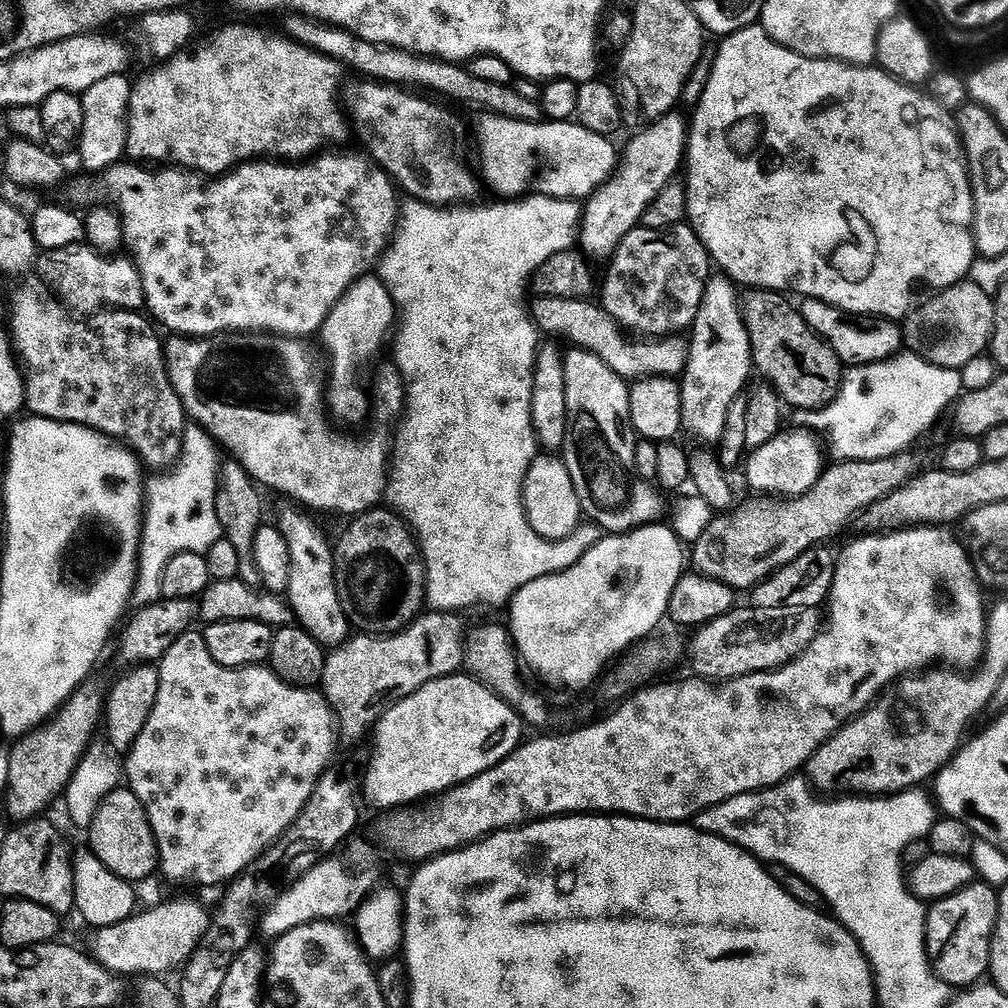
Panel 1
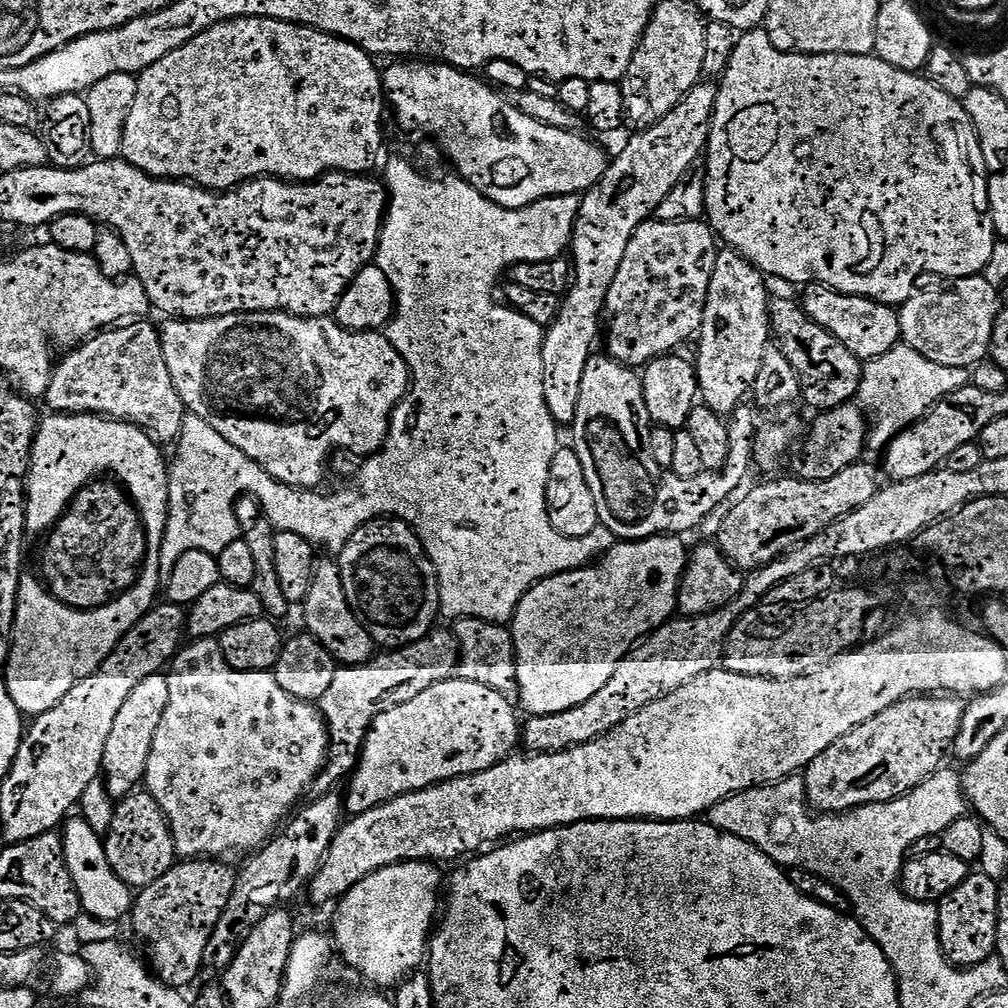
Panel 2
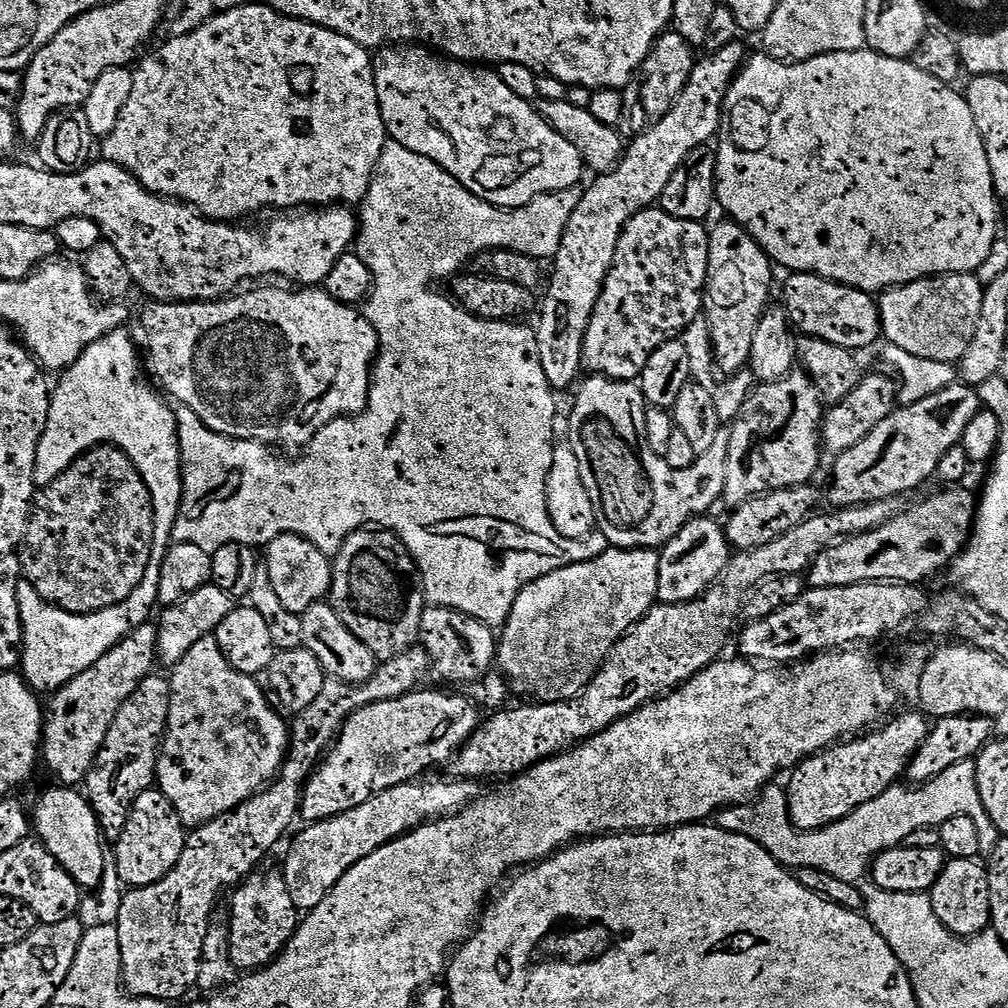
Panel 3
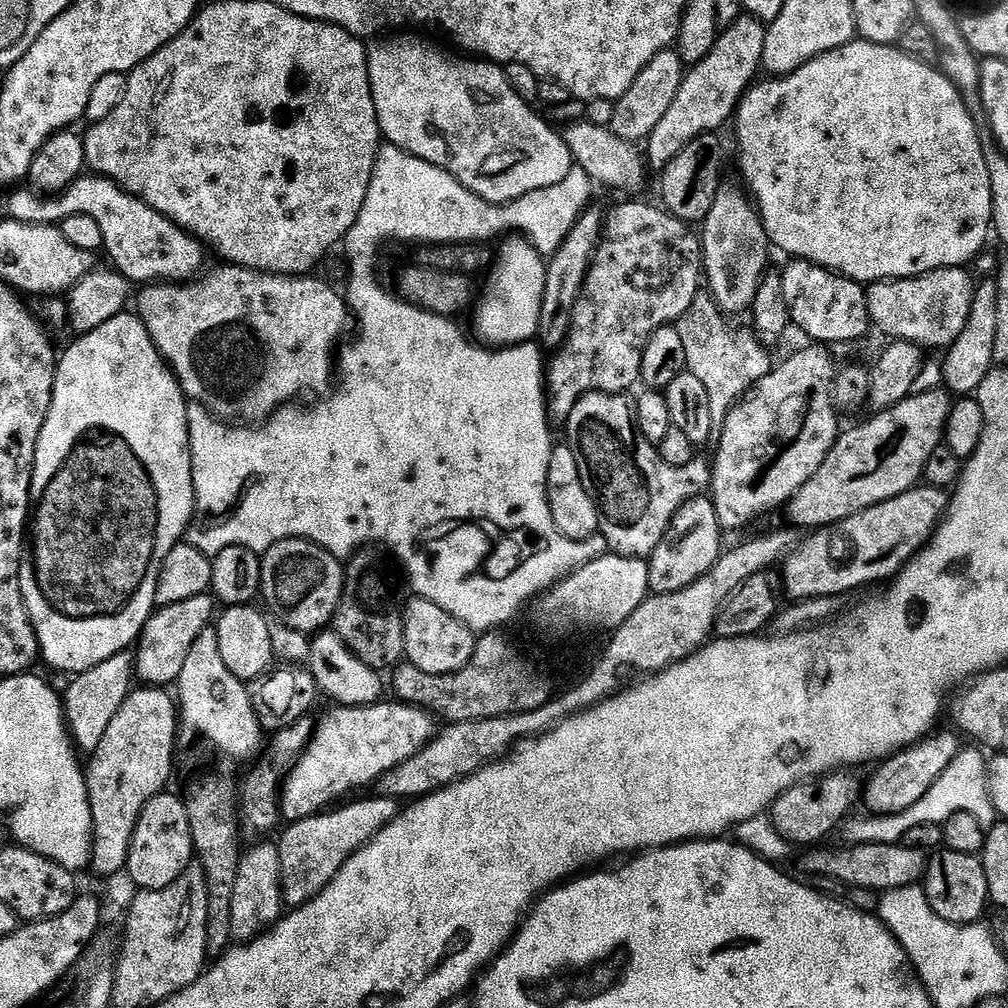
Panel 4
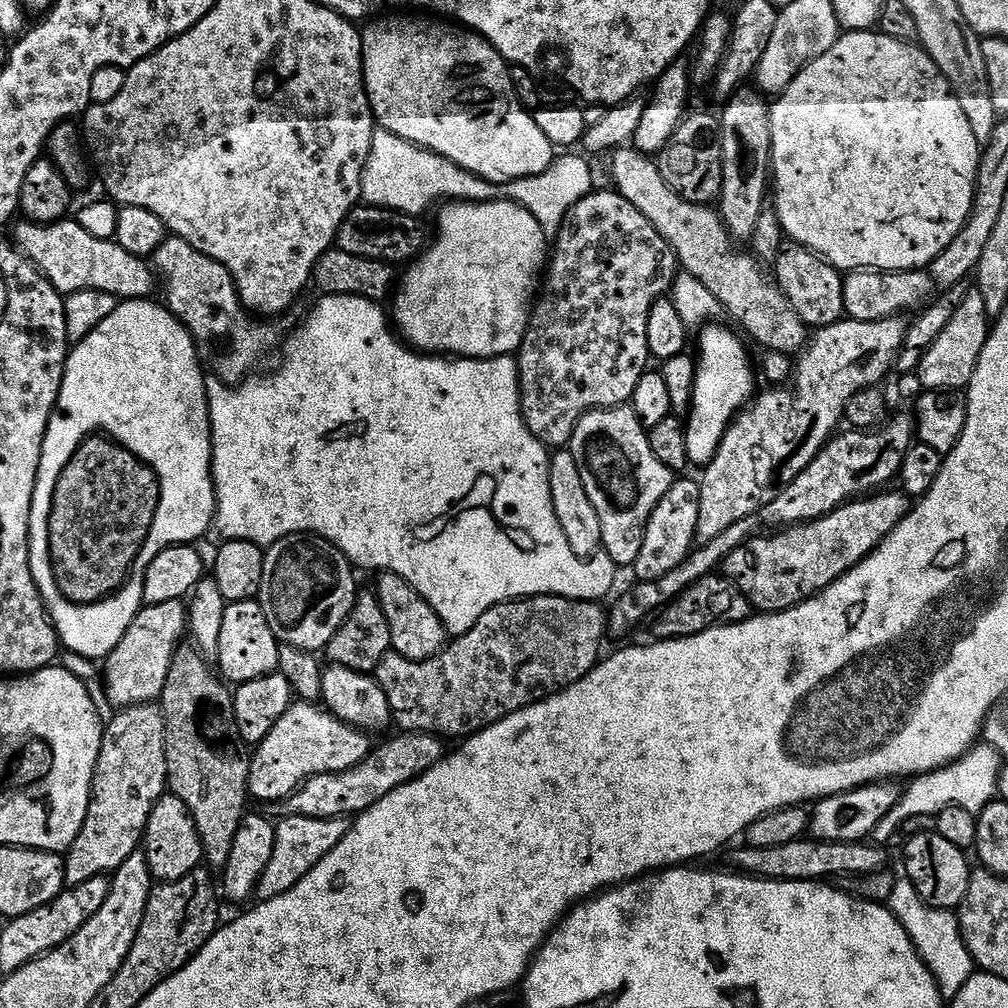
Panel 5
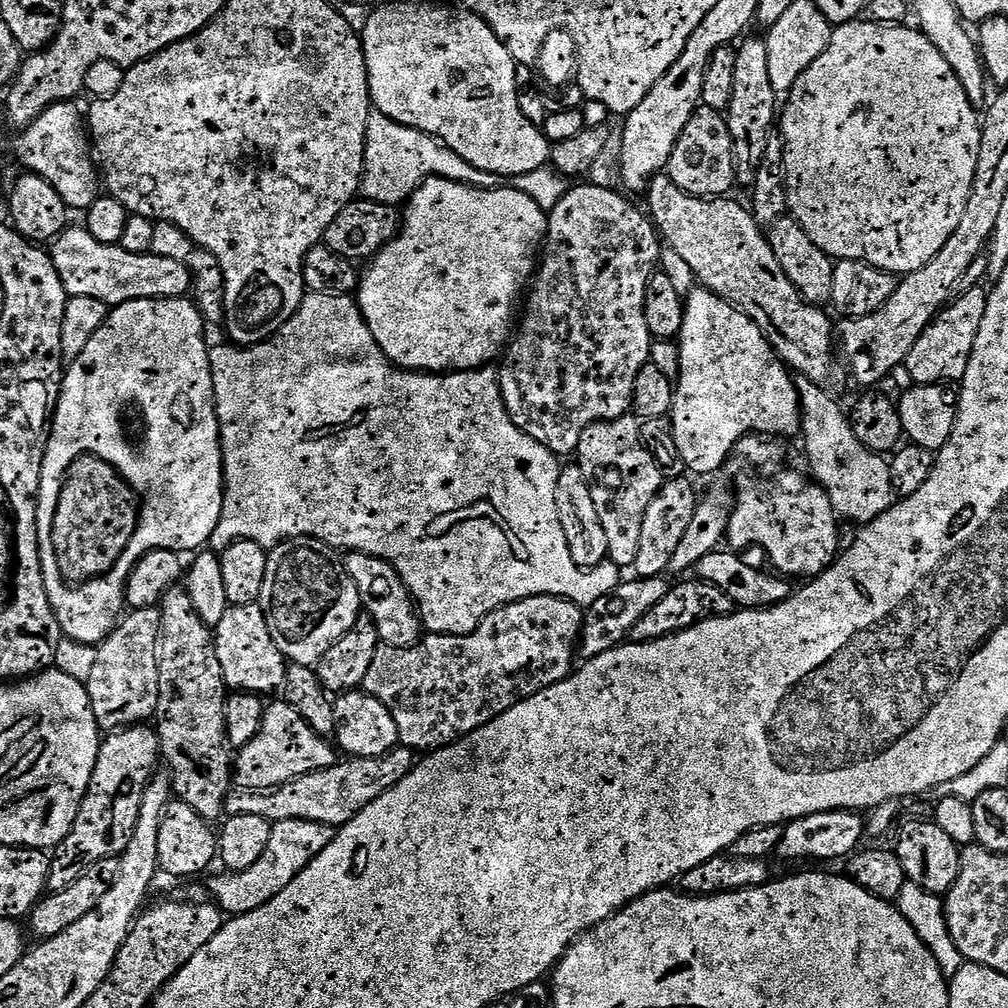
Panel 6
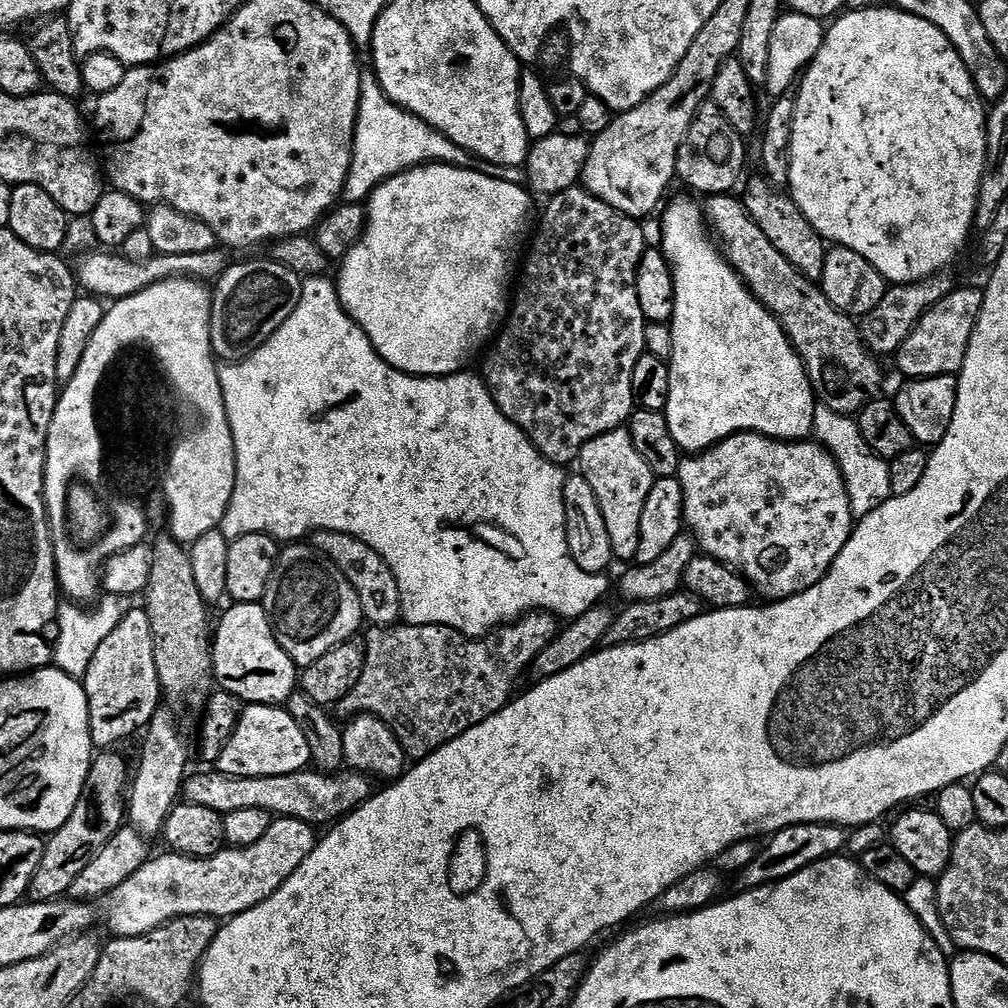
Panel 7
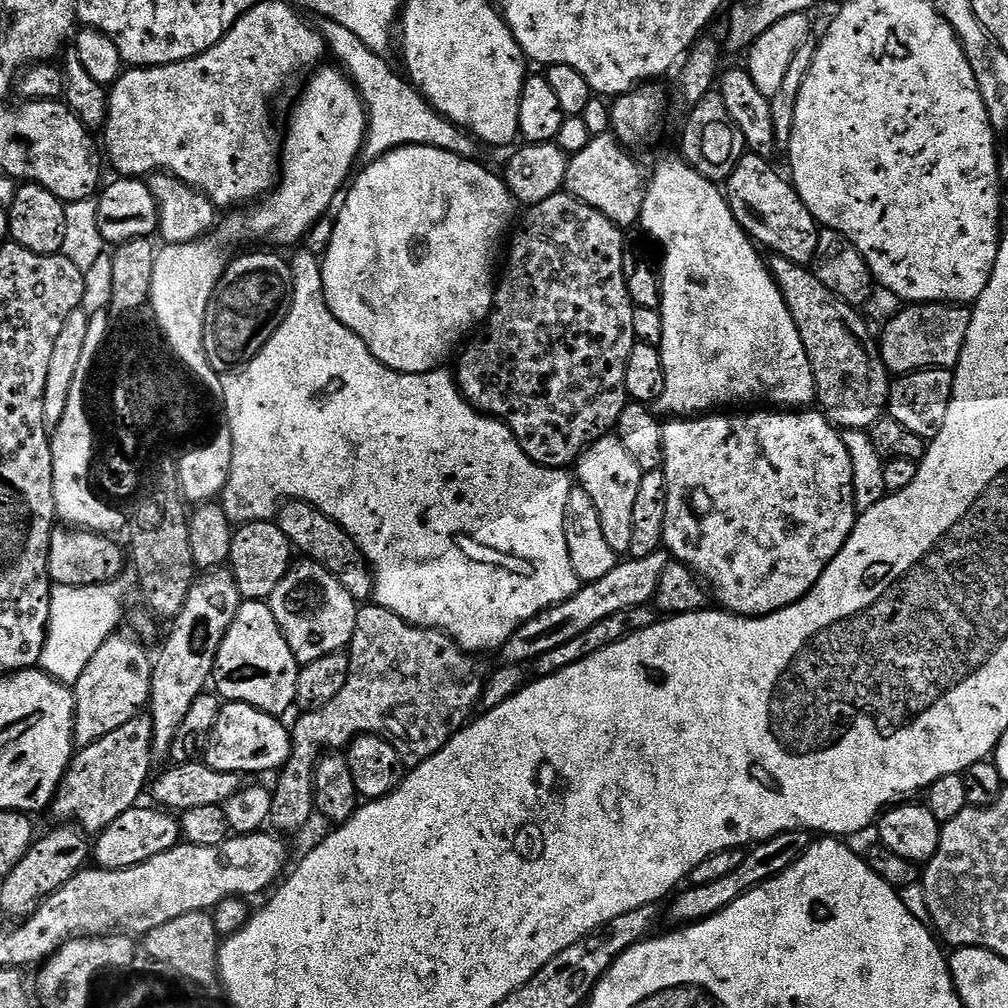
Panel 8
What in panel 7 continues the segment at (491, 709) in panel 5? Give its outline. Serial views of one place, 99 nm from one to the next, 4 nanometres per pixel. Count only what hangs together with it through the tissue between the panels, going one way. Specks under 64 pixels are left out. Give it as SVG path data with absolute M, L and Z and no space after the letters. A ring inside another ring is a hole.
M527 612L511 624L475 638L437 624L400 622L391 627L372 626L368 630L364 640L366 666L362 666L362 678L358 678L358 686L342 698L338 712L347 718L375 714L392 727L405 757L419 762L454 738L466 734L466 730L486 722L486 718L498 714L510 703L517 695L520 679L531 666L532 659L543 657L545 649L557 639L558 620L551 612Z

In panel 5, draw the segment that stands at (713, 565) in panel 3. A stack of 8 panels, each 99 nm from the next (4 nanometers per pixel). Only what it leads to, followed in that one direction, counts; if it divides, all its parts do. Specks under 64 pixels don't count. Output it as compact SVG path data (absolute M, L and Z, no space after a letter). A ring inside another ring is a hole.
M673 479L670 490L666 490L666 498L658 502L654 514L650 514L650 522L646 528L646 538L642 540L642 550L638 550L636 564L640 568L641 581L666 578L672 570L678 570L692 553L697 543L698 516L700 514L700 485L695 479Z

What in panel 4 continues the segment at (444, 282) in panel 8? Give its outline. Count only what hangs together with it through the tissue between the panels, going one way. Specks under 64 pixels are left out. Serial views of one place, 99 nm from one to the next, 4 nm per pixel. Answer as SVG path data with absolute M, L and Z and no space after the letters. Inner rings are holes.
M512 234L500 242L496 261L492 264L492 273L484 284L488 293L485 294L481 304L479 301L475 305L476 317L472 320L473 326L476 327L475 339L489 348L507 348L513 344L527 344L537 339L540 331L537 313L532 311L525 316L520 313L520 284L528 288L530 295L539 297L546 290L548 277L545 257L541 256L539 250L524 239L523 235Z

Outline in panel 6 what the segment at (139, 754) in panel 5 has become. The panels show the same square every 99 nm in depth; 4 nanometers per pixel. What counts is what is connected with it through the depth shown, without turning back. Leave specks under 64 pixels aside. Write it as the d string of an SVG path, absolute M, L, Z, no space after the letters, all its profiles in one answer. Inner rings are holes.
M144 722L133 724L131 728L117 728L101 739L96 765L80 803L78 818L74 818L70 834L58 845L57 856L51 857L48 888L52 892L61 892L87 868L99 860L118 858L126 846L130 846L134 826L138 826L138 810L142 810L142 794L146 794L146 786L152 781L157 767L156 759L158 762L161 756L156 729Z

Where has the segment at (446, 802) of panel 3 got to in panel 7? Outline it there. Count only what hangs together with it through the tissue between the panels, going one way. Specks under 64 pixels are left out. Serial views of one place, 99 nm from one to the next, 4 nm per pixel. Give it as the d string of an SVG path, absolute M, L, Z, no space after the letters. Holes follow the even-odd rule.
M285 816L273 819L270 830L258 842L245 848L225 847L224 851L214 854L208 860L175 854L160 856L157 860L156 857L150 858L130 878L126 878L126 882L122 882L118 890L107 896L108 909L105 910L104 916L108 919L111 935L118 937L150 934L164 924L183 916L231 918L266 902L266 898L270 898L270 894L279 890L291 878L294 870L298 870L298 866L306 862L306 858L318 843L316 832L317 829L313 825Z

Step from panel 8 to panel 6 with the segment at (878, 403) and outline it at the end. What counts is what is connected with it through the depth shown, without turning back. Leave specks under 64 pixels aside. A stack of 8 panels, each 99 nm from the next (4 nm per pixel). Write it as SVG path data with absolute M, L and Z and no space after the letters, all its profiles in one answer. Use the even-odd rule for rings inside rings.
M667 174L653 178L646 189L647 196L647 215L656 225L663 243L667 247L669 244L673 254L696 275L695 283L745 312L764 331L776 355L793 373L805 375L818 385L827 385L827 380L836 372L836 356L838 360L838 336L834 324L832 328L832 320L824 313L827 311L823 307L806 302L802 294L798 294L794 282L786 278L786 270L778 266L778 258L774 258L774 250L770 250L765 229L753 218L751 211L733 198L705 198L686 194L674 186Z

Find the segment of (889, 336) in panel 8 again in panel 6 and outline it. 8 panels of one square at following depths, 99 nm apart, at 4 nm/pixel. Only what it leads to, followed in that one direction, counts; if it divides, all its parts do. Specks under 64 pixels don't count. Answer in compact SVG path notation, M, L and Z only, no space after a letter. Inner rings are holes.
M983 287L966 290L959 293L949 303L947 308L942 309L935 318L930 322L930 326L926 326L926 330L922 334L922 338L918 338L918 342L914 342L914 350L910 350L910 354L904 359L903 371L908 371L908 376L913 385L918 384L942 384L951 385L951 380L955 382L963 381L966 374L966 366L970 366L970 354L974 350L974 338L978 338L978 326L982 326L982 317L986 314L986 302L989 293Z

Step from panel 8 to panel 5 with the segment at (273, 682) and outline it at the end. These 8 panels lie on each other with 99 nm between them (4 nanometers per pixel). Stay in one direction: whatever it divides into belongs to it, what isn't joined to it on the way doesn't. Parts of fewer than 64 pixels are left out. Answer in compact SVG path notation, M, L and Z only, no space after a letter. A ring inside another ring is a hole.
M259 599L228 604L222 614L222 635L218 637L218 650L215 655L215 659L220 660L219 675L232 686L268 676L279 669L280 646L274 630L270 630L270 622L266 622L266 614Z

